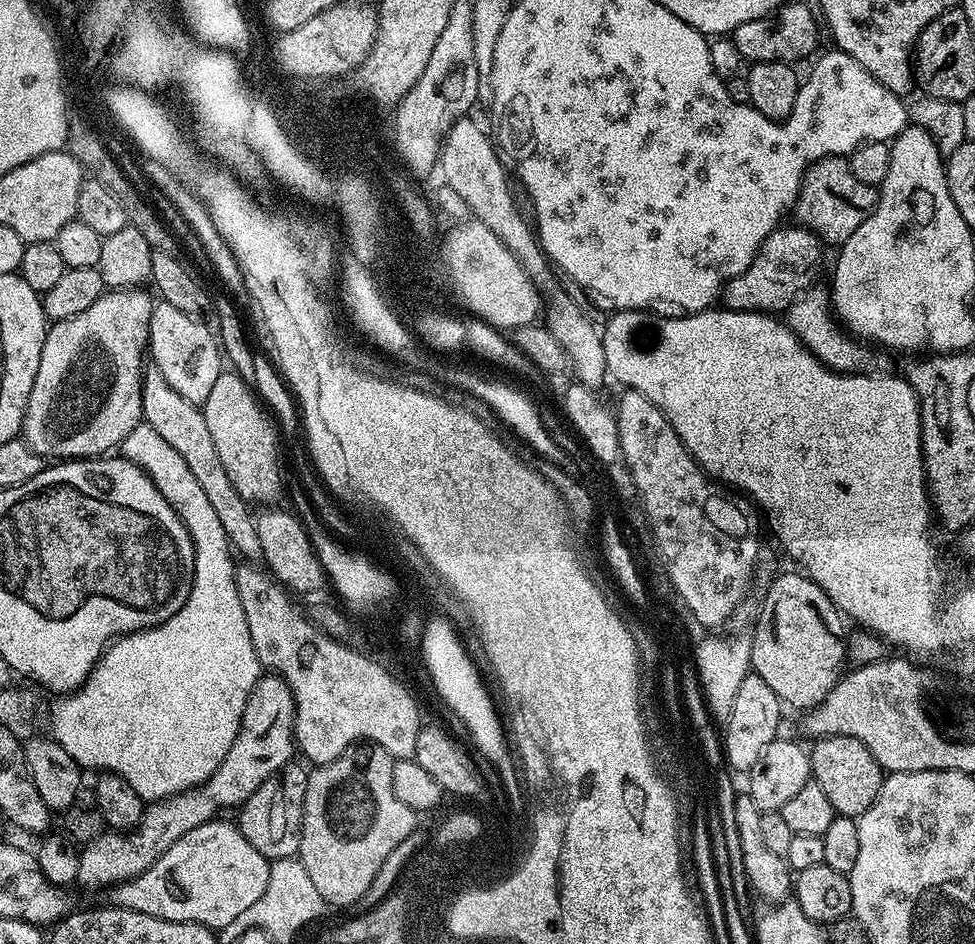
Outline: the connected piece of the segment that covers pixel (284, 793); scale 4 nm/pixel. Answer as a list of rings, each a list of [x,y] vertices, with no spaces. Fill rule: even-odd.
[[[296,763],[285,764],[279,774],[262,782],[262,786],[258,786],[258,790],[254,790],[248,801],[238,808],[240,833],[244,835],[246,842],[250,842],[250,846],[254,846],[254,850],[258,850],[258,854],[262,854],[270,862],[293,859],[300,850],[300,823],[306,802],[309,769],[303,763]]]

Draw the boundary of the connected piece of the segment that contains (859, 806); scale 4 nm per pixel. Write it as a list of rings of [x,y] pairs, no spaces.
[[[825,736],[811,745],[810,755],[812,780],[818,786],[822,786],[837,816],[859,818],[874,802],[874,798],[878,798],[878,790],[882,786],[886,772],[880,767],[874,754],[858,738]]]

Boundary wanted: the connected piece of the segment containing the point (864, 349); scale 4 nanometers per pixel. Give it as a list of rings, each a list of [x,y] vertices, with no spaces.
[[[813,286],[803,296],[796,297],[796,300],[786,309],[786,323],[793,334],[827,368],[832,368],[835,372],[855,372],[857,374],[867,373],[871,369],[868,367],[872,364],[873,349],[845,331],[839,319],[834,315],[829,293],[825,289],[823,292],[820,286]]]

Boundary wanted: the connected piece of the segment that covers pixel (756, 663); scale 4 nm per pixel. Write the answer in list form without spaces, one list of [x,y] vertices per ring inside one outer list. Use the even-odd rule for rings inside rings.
[[[795,570],[796,572],[784,572],[780,577],[777,575],[775,579],[768,585],[768,593],[764,596],[764,605],[760,608],[760,617],[756,620],[756,629],[751,629],[751,642],[752,642],[752,663],[751,671],[755,675],[762,678],[762,682],[766,682],[766,686],[770,686],[770,690],[774,690],[774,694],[785,705],[788,704],[792,708],[802,708],[801,710],[811,710],[824,703],[827,696],[835,686],[842,679],[842,673],[845,671],[844,664],[846,665],[846,657],[848,654],[848,645],[846,643],[846,632],[844,636],[844,624],[846,625],[845,617],[842,615],[839,608],[834,606],[834,602],[822,590],[822,586],[818,586],[810,579],[810,577],[803,571]]]

